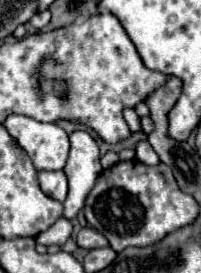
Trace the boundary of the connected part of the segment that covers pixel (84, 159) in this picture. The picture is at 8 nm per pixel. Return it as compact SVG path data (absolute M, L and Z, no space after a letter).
M75 131L69 135L69 139L71 139L71 151L63 167L69 181L69 193L67 199L63 201L65 219L73 219L83 209L85 199L101 173L99 147L95 139L87 131Z

